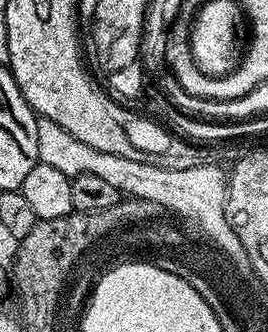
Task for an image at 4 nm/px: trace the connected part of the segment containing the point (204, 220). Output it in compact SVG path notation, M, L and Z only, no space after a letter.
M38 118L38 162L54 166L59 173L73 178L79 173L90 173L101 177L103 181L114 186L122 195L132 198L155 201L167 211L177 212L189 221L195 222L212 240L232 251L246 251L246 247L235 233L226 217L226 189L228 172L211 163L194 163L187 169L162 169L151 165L148 160L132 161L125 157L116 157L111 153L100 152L81 141L75 141L65 129L50 119Z

